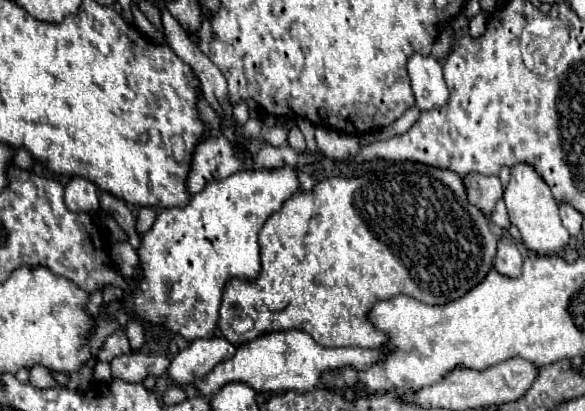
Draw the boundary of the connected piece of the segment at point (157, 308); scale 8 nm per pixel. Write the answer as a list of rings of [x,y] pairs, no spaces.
[[[290,166],[258,172],[244,170],[224,180],[206,184],[206,188],[192,196],[190,204],[184,208],[164,208],[156,216],[154,226],[140,240],[140,278],[136,278],[136,290],[130,292],[128,300],[124,300],[126,310],[138,320],[166,326],[168,334],[180,334],[184,340],[212,338],[218,324],[218,308],[226,282],[230,278],[246,282],[256,280],[260,274],[258,232],[262,230],[266,218],[276,212],[294,192],[298,192],[298,188],[300,182],[296,178],[296,170]]]

